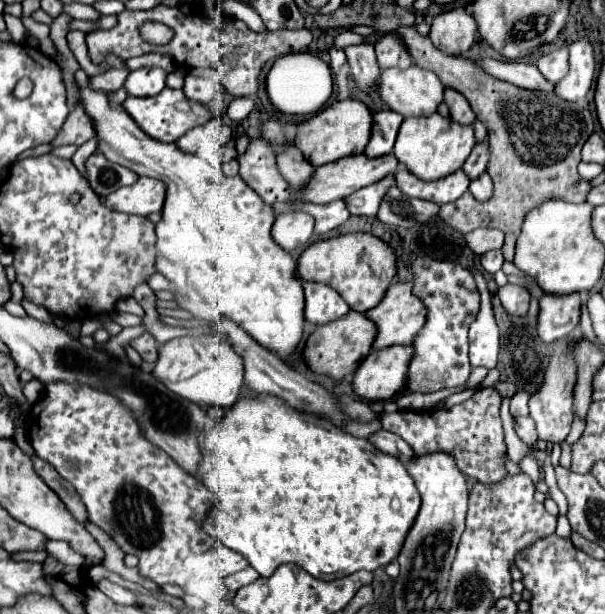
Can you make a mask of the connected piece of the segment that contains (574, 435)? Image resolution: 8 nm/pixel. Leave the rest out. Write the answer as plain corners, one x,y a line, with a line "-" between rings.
574,417
572,425
573,427
571,428
571,431
566,438
566,442
569,443
570,445
578,441
578,439
581,437
585,429
586,422
583,419

